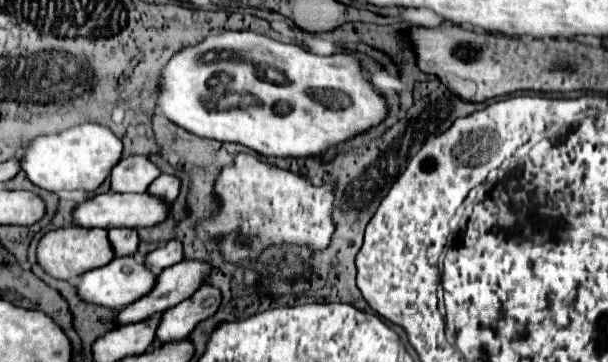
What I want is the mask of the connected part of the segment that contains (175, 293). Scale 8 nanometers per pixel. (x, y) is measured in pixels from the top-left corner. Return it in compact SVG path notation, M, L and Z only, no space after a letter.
M182 260L176 266L170 266L166 270L162 270L162 274L156 280L156 286L150 294L146 294L144 298L136 300L134 304L126 306L124 310L118 312L118 322L120 324L130 324L130 322L142 322L154 314L162 314L168 308L174 308L176 304L180 304L182 300L186 300L188 296L192 296L208 278L210 274L210 264L208 262L200 262L200 260Z

